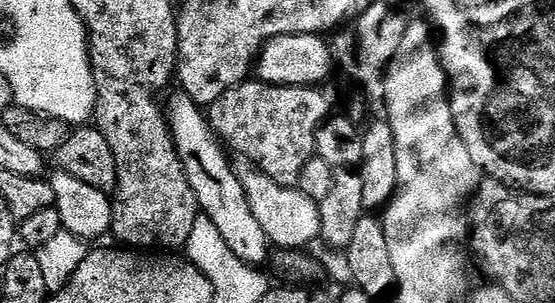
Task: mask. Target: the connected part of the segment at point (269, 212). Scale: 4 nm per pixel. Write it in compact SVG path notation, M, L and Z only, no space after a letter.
M238 157L233 167L245 189L252 213L256 215L257 222L265 230L268 241L274 247L302 249L320 237L320 210L316 201L296 187L277 186L271 178L243 157Z

